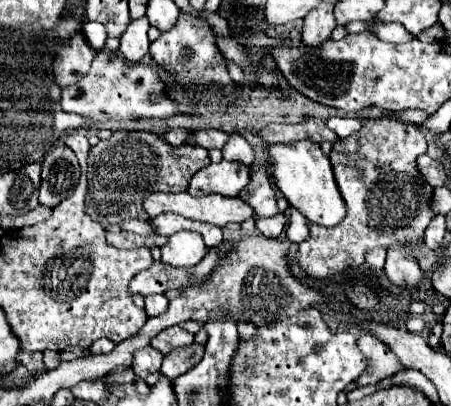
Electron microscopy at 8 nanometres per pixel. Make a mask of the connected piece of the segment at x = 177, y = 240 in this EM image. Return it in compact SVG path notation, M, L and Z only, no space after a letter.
M175 232L167 238L167 244L161 246L161 260L169 262L173 266L195 266L203 260L207 252L207 246L203 242L203 236L197 232Z

